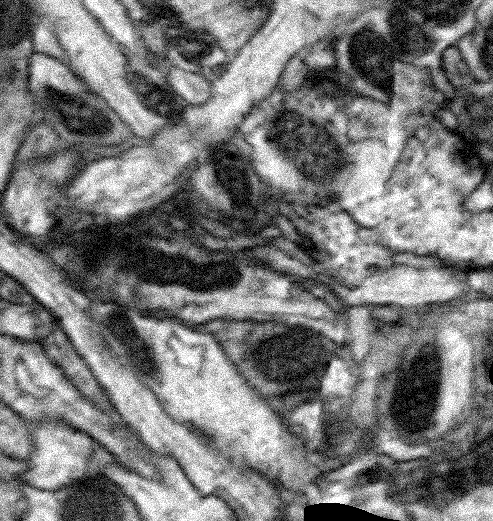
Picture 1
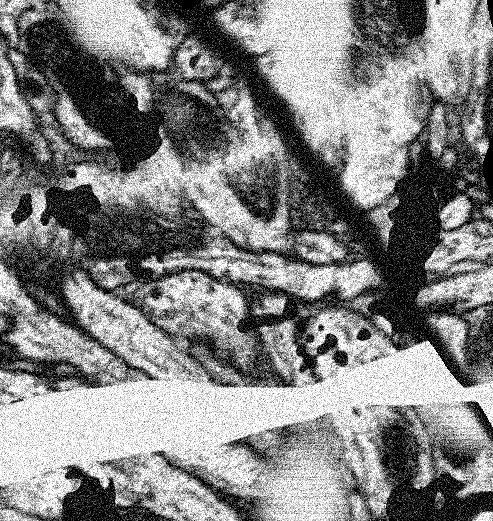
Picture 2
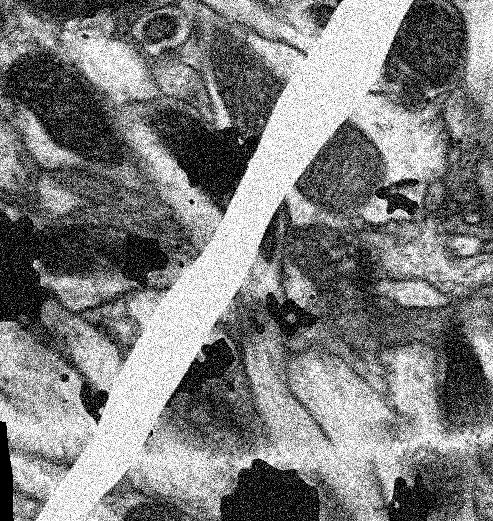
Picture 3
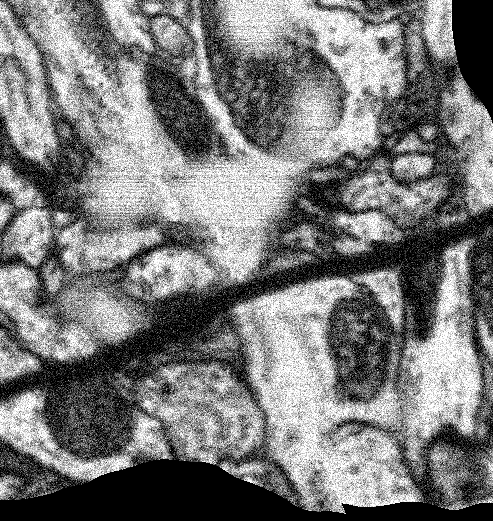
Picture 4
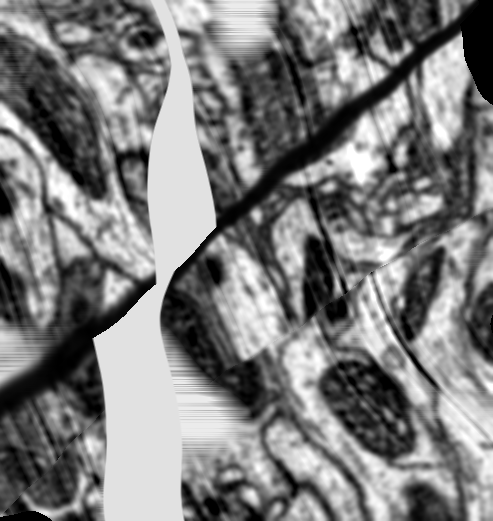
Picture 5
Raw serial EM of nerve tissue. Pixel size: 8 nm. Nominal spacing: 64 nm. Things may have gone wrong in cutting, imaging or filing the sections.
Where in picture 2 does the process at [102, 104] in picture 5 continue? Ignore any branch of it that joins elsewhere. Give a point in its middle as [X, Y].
[136, 35]

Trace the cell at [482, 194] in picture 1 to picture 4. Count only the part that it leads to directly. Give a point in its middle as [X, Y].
[408, 167]

